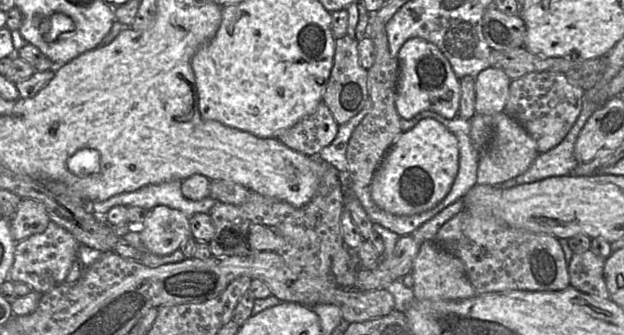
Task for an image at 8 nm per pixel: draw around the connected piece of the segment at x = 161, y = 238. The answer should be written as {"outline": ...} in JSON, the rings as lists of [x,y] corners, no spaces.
{"outline":[[[159,205],[149,210],[149,214],[139,228],[143,245],[153,254],[165,256],[178,250],[190,237],[189,218],[181,211],[168,206]]]}

